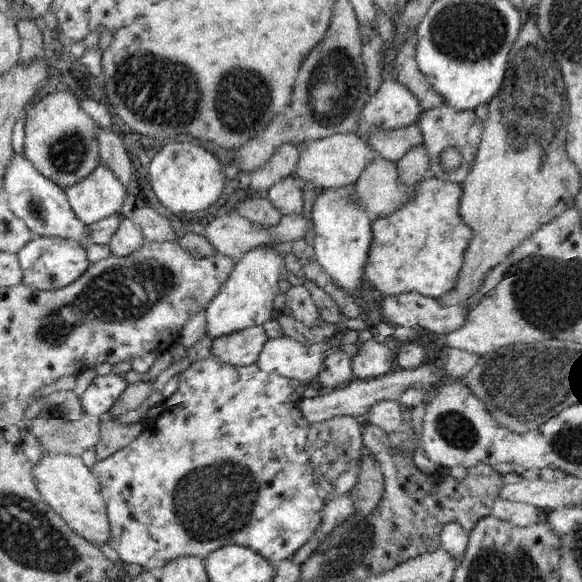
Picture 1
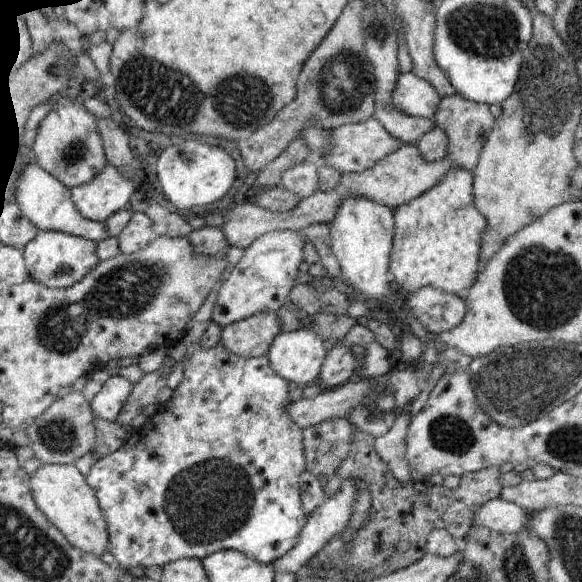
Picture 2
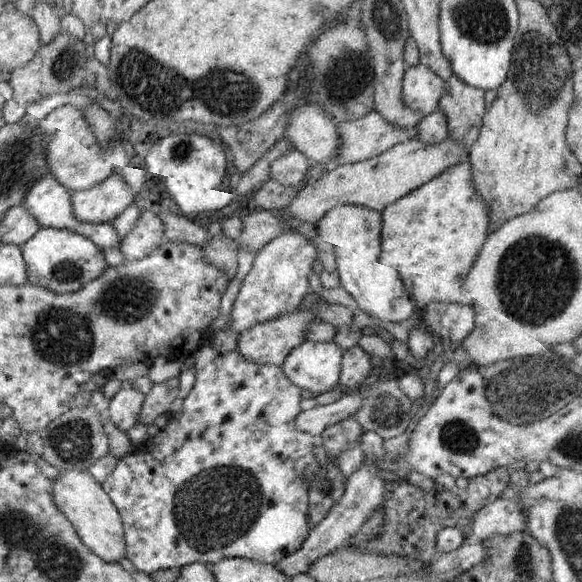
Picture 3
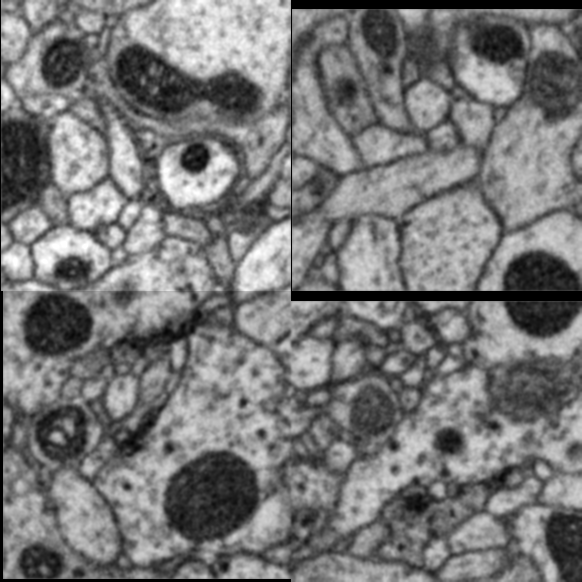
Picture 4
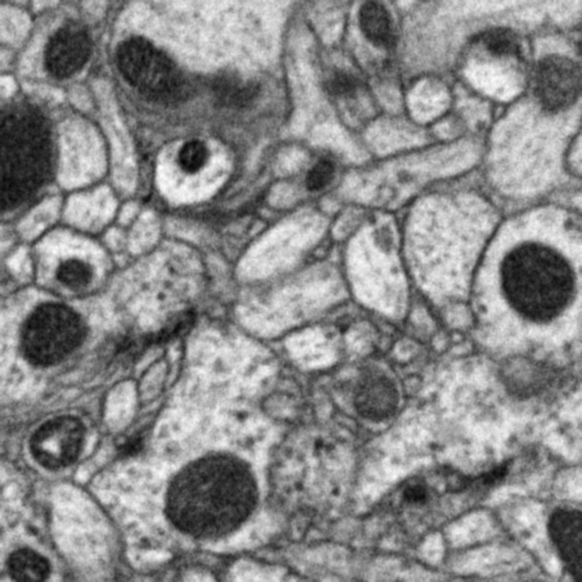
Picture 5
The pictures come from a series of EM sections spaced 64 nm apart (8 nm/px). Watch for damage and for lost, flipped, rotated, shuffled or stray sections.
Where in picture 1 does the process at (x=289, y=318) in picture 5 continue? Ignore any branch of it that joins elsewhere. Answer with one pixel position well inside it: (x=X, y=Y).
(x=243, y=349)

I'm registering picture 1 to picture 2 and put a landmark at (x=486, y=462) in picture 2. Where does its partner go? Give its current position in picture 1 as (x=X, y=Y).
(x=493, y=459)

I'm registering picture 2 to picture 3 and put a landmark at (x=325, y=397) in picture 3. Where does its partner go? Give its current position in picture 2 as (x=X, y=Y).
(x=311, y=388)

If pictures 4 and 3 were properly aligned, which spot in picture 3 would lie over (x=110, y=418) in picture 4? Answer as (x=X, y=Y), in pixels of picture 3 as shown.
(x=118, y=429)

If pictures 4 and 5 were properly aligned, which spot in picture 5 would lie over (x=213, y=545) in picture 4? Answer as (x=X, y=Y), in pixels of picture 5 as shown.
(x=215, y=546)

